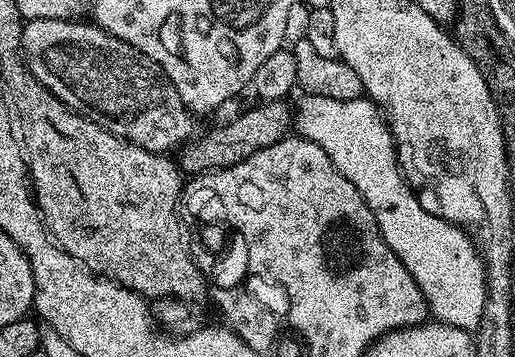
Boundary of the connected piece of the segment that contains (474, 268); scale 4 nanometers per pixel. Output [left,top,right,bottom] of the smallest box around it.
[295,93,487,331]

